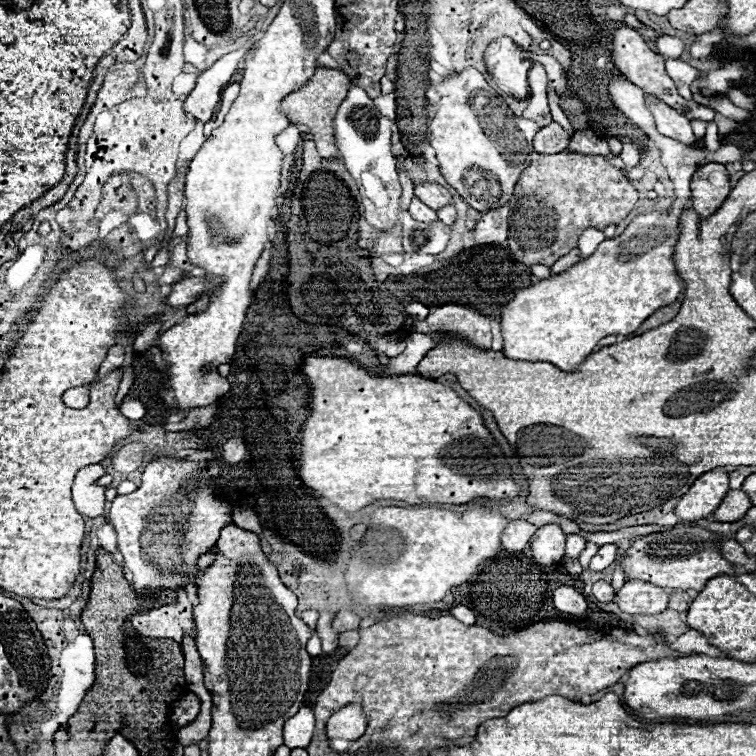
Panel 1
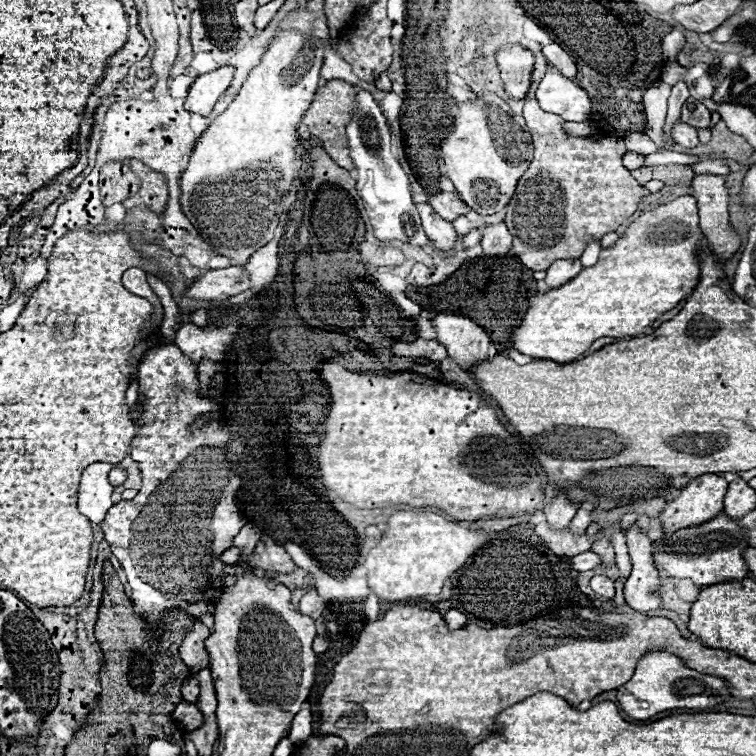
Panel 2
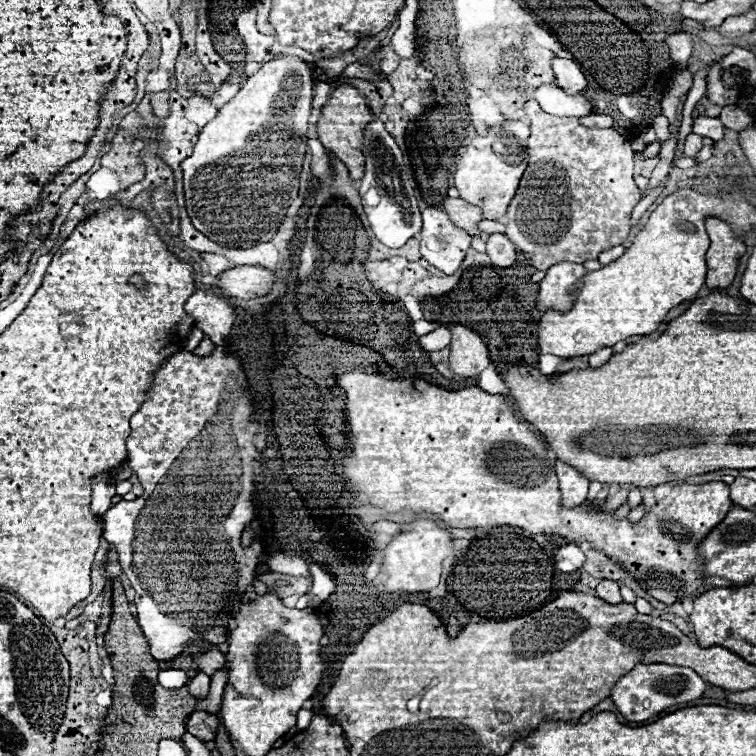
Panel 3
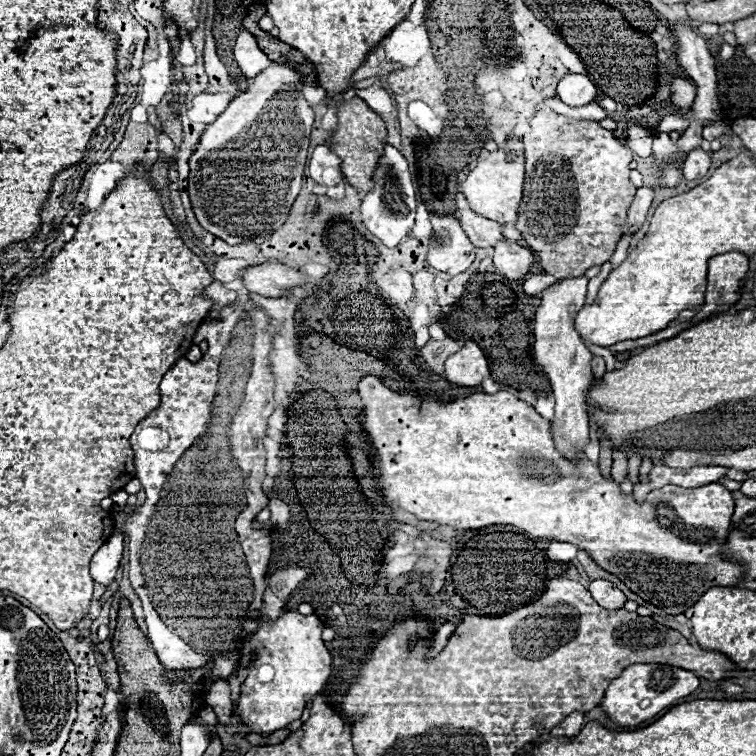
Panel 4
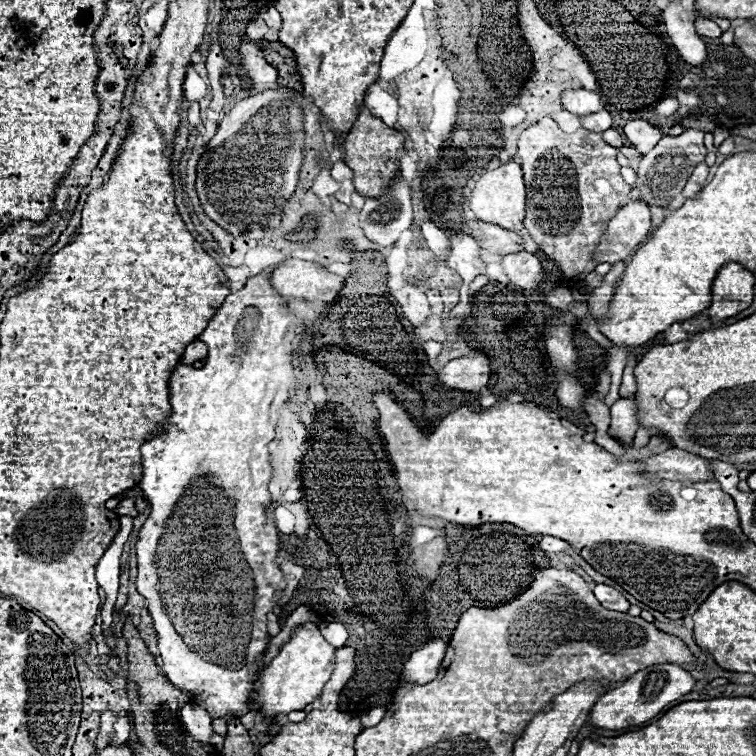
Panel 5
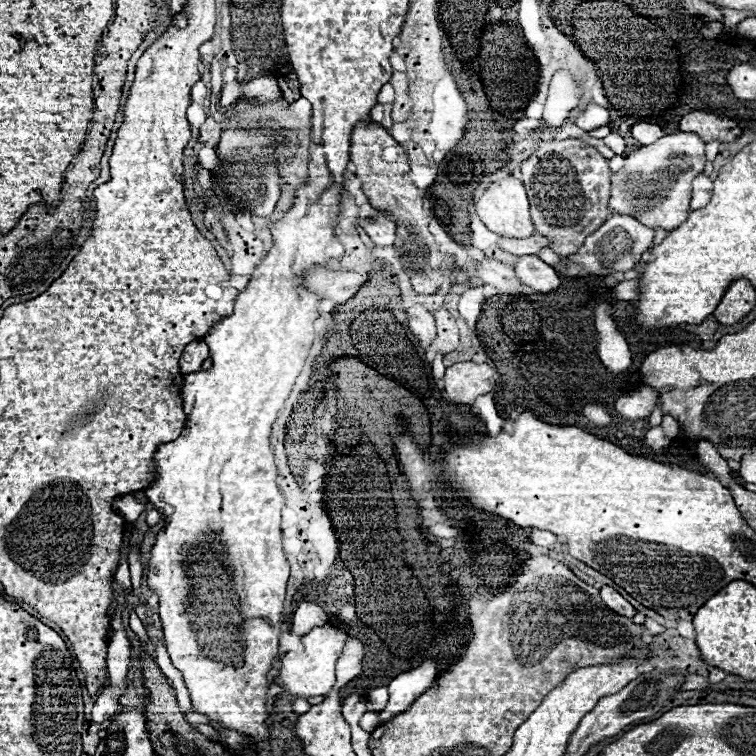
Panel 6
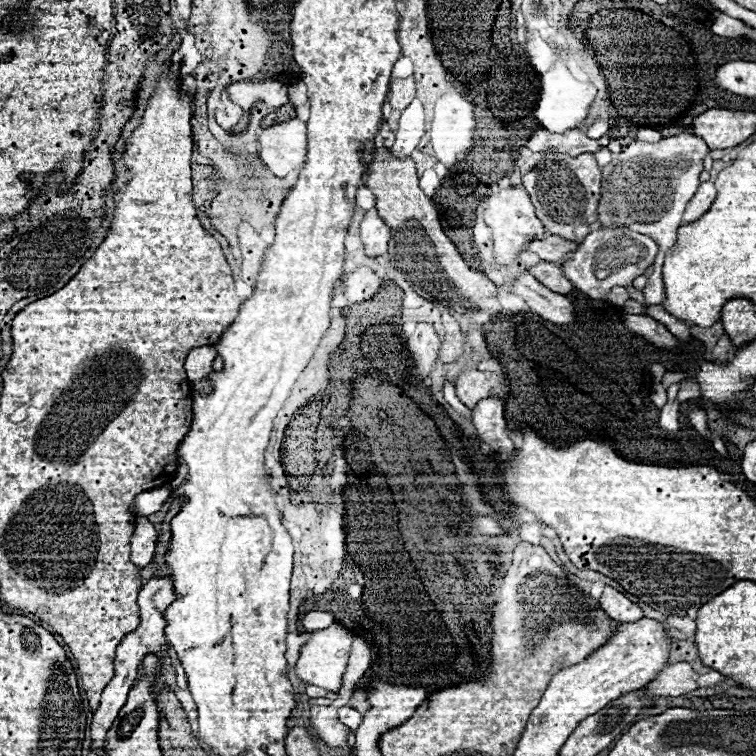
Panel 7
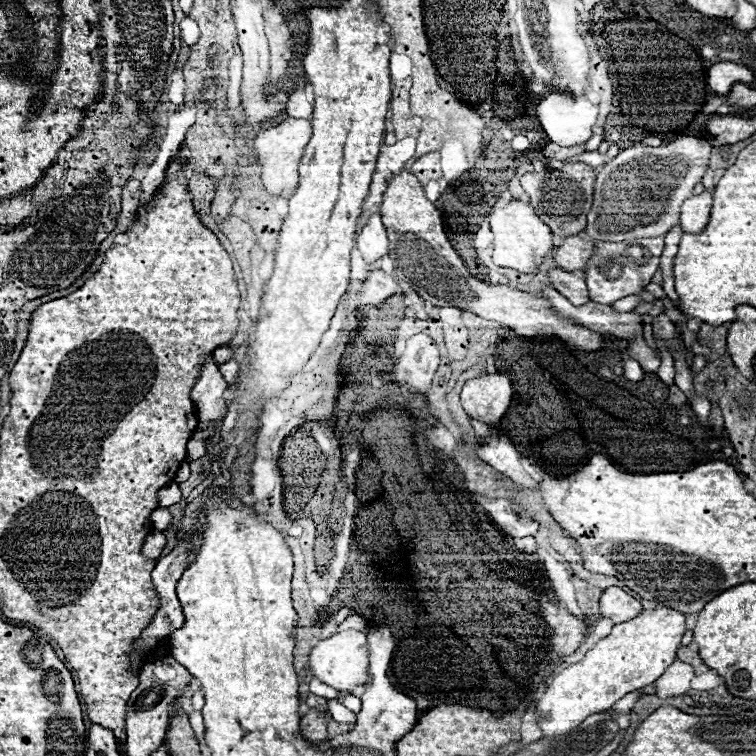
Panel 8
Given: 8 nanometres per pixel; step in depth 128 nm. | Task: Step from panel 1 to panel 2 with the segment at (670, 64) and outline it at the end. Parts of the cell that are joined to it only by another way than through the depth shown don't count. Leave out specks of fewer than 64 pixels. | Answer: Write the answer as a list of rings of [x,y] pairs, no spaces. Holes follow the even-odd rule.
[[[678,80],[674,86],[672,86],[672,94],[670,94],[670,100],[668,100],[668,116],[666,116],[666,126],[664,126],[664,134],[666,134],[666,140],[668,140],[668,130],[672,126],[672,122],[680,120],[680,108],[682,104],[688,100],[690,92],[684,84],[684,80]]]

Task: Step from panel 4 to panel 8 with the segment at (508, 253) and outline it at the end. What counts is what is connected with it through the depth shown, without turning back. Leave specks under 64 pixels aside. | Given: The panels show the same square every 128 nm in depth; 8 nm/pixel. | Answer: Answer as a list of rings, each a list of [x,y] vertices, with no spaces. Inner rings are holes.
[[[550,268],[548,280],[550,280],[550,284],[552,284],[562,296],[566,296],[572,304],[582,306],[582,304],[590,302],[588,290],[586,290],[586,282],[584,282],[584,278],[582,278],[580,274],[566,272],[566,270],[562,270],[562,268]]]

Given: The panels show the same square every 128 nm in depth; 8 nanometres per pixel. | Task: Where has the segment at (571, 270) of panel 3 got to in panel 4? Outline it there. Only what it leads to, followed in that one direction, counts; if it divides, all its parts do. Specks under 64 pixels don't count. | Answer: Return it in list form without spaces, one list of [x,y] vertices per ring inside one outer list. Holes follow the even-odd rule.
[[[576,276],[576,278],[562,278],[550,288],[546,288],[540,296],[540,306],[536,310],[536,322],[534,322],[536,360],[546,372],[546,376],[550,378],[552,392],[556,398],[554,420],[550,422],[554,442],[560,454],[564,454],[564,458],[570,462],[576,462],[578,452],[584,452],[584,446],[590,442],[584,396],[594,380],[590,370],[590,360],[594,354],[582,344],[580,336],[574,332],[574,318],[576,318],[576,312],[584,306],[586,286],[588,286],[588,278]]]

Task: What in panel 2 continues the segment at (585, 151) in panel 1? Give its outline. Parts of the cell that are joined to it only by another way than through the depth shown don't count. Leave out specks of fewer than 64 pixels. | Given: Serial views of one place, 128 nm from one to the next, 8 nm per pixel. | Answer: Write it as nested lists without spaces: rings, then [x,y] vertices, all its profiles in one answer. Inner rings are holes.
[[[627,152],[623,156],[623,165],[631,171],[641,167],[644,164],[644,160],[645,157],[640,154],[636,154],[636,152]]]

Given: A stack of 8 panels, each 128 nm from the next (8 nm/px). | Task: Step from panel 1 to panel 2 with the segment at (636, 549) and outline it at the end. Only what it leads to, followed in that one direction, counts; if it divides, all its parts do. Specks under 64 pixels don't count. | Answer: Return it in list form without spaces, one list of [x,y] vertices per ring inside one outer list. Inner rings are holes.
[[[720,514],[712,518],[710,522],[682,528],[674,532],[670,538],[660,538],[652,542],[652,556],[654,564],[670,578],[684,580],[690,578],[698,588],[718,584],[724,580],[742,580],[750,572],[746,568],[746,562],[742,558],[742,550],[748,548],[746,536],[742,528],[736,524],[736,520]]]

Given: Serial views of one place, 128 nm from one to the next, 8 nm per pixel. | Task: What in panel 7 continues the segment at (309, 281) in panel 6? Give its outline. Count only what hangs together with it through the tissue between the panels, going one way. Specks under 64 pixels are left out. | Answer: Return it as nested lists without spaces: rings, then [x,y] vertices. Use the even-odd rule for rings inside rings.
[[[360,266],[350,274],[344,274],[340,280],[340,288],[344,292],[344,296],[348,298],[348,302],[362,302],[374,296],[374,292],[380,288],[382,280],[374,274],[372,268]]]

